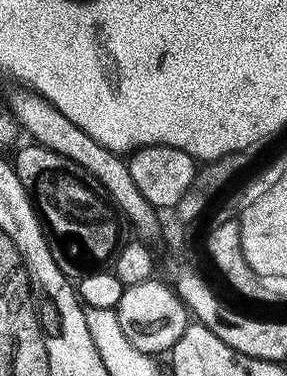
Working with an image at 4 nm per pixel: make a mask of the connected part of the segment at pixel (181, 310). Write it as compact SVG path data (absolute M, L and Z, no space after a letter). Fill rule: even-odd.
M160 279L127 286L115 311L122 327L122 335L126 335L126 339L130 339L138 351L149 355L167 354L171 351L174 343L178 343L182 331L186 331L190 324L190 314L184 306L184 300L177 295L171 284L163 285Z

